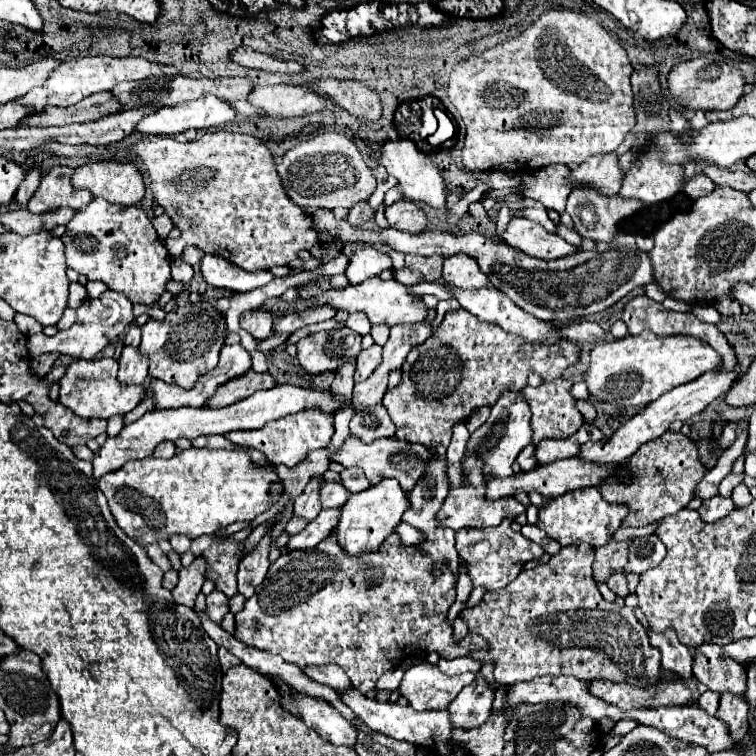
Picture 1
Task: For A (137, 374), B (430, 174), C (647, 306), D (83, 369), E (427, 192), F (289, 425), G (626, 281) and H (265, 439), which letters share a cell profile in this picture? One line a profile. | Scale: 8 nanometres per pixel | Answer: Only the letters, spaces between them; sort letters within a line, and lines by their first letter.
A
B E
C
D
F H
G

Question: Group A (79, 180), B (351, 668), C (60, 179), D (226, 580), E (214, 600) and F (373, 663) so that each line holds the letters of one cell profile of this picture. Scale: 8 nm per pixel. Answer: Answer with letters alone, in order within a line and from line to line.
A
B F
C
D
E

